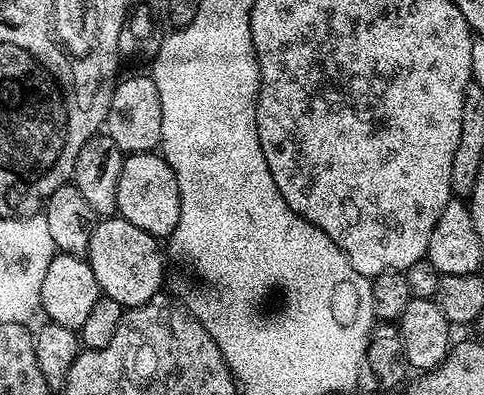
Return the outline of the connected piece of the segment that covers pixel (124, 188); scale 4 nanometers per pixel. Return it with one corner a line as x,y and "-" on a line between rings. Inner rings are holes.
160,152
131,153
125,157
119,171
119,191
117,192
117,213
127,223
135,223
139,231
147,231
158,239
173,236
179,223
181,192
175,179
175,171
165,162

